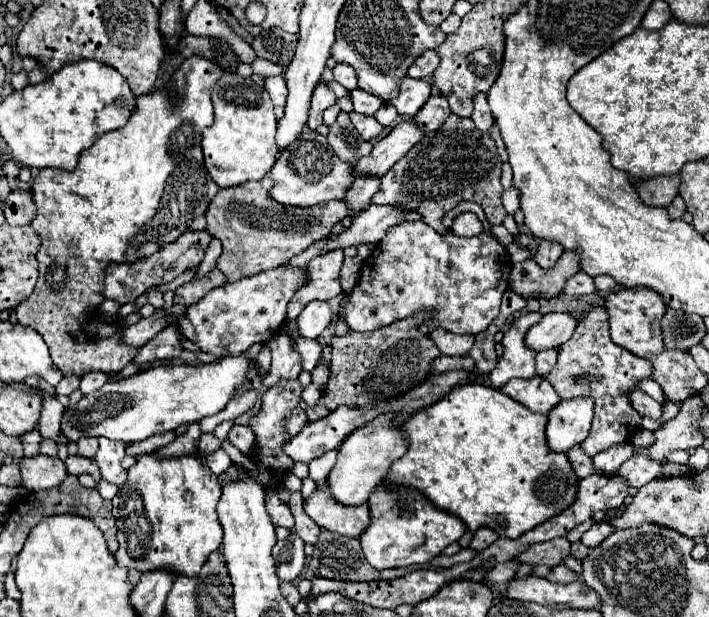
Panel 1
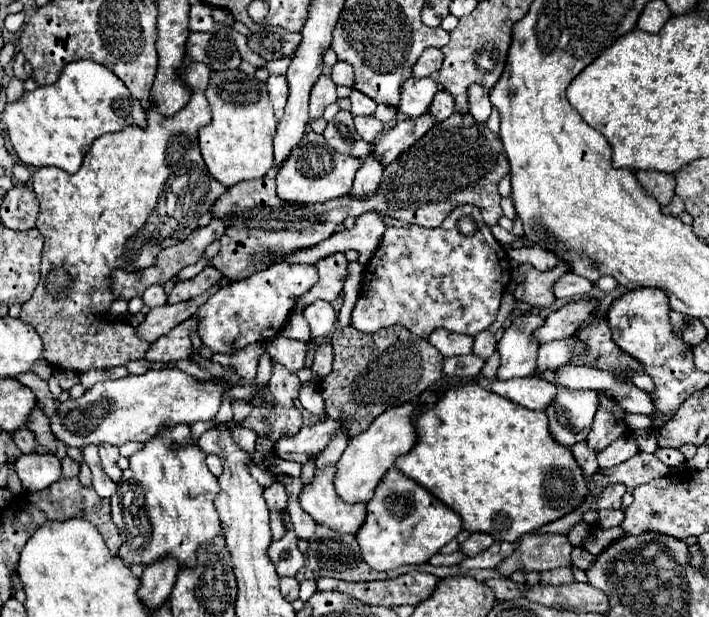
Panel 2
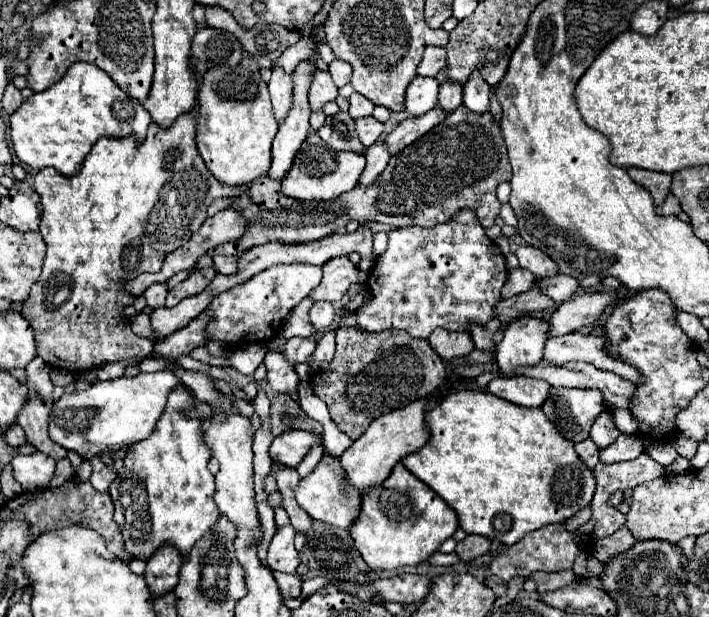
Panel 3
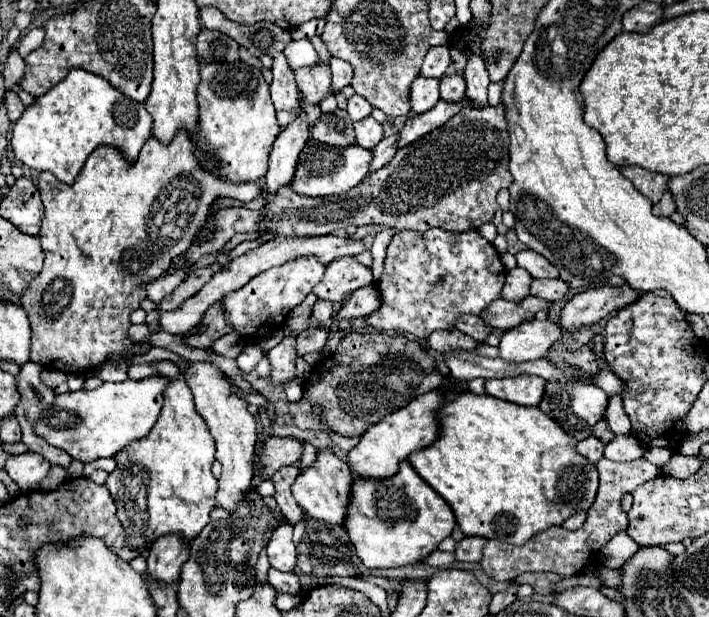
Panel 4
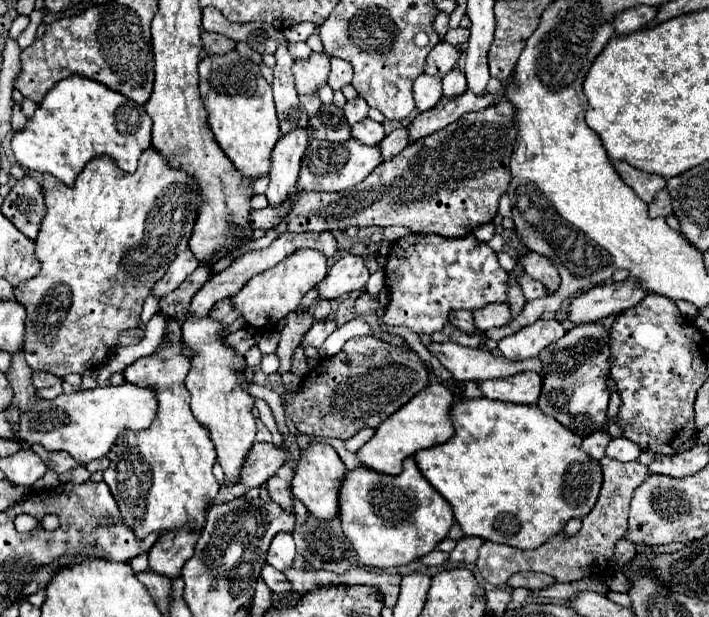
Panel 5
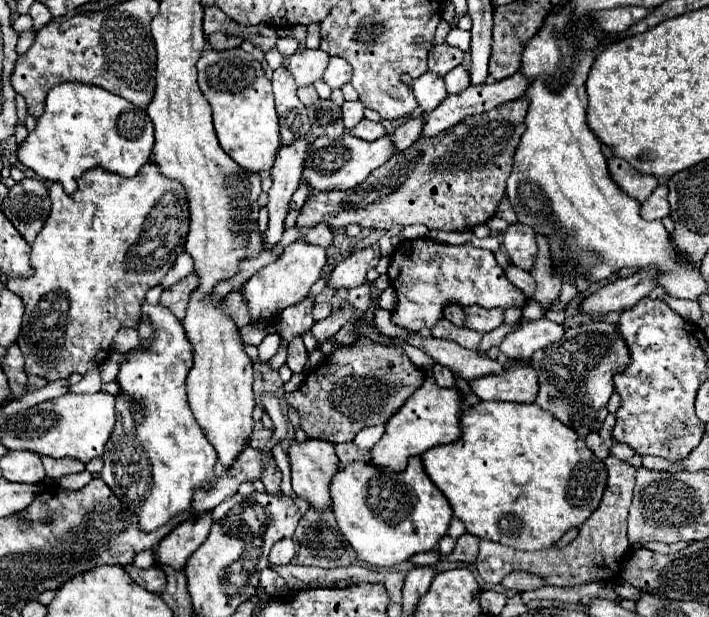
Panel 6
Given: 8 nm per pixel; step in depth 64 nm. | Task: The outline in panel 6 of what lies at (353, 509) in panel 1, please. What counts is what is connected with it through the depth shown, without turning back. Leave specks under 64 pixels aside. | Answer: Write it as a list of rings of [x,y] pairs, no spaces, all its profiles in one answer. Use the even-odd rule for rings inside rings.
[[[306,438],[306,442],[292,442],[288,448],[288,462],[292,472],[292,488],[296,496],[310,500],[312,508],[330,508],[328,484],[332,482],[332,476],[338,472],[338,456],[334,454],[334,446],[318,438]]]

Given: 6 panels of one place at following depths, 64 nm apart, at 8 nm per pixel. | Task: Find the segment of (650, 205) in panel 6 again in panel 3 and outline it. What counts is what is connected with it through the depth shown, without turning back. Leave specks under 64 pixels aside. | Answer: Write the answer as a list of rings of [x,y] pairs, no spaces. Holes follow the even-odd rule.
[[[668,194],[668,196],[666,196],[666,200],[664,200],[660,206],[656,206],[656,212],[658,212],[658,214],[662,214],[662,216],[678,216],[678,214],[682,212],[682,208],[680,208],[680,204],[678,204],[676,196]]]

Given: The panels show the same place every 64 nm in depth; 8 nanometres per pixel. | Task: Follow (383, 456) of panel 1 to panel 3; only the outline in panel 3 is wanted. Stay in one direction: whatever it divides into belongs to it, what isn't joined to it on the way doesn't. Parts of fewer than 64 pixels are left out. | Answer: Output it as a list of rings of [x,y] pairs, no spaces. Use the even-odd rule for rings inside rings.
[[[426,398],[414,400],[406,408],[400,408],[396,412],[388,412],[388,414],[380,416],[380,420],[372,422],[368,426],[368,430],[358,440],[354,440],[354,444],[340,456],[340,464],[346,470],[348,482],[360,494],[364,494],[370,486],[382,484],[390,476],[392,468],[404,456],[420,450],[428,442],[430,432],[424,424],[424,414],[426,414]]]

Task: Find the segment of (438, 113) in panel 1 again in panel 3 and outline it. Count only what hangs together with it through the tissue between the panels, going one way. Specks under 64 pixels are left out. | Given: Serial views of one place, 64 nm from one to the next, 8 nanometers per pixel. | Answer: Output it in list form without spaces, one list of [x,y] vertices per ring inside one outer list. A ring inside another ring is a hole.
[[[446,80],[440,84],[440,98],[438,104],[446,110],[452,112],[454,108],[458,108],[462,104],[462,84]]]

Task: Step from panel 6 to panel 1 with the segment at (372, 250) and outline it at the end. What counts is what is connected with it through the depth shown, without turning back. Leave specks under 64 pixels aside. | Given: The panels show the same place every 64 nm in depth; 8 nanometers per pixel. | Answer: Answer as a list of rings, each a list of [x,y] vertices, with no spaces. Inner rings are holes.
[[[342,250],[326,252],[308,262],[310,280],[288,304],[288,320],[298,318],[304,306],[312,300],[330,300],[342,292],[340,288],[340,268],[344,262]]]

